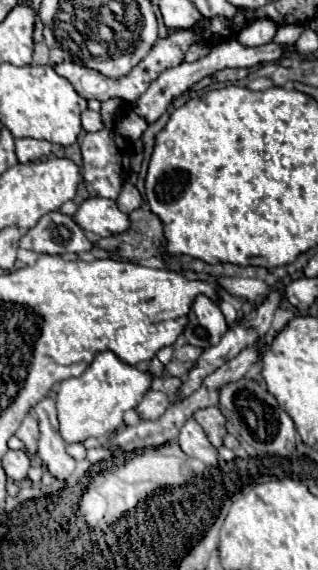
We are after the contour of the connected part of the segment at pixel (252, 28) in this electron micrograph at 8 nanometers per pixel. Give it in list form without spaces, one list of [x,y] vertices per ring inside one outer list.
[[[258,19],[258,21],[248,23],[238,33],[238,41],[244,43],[244,45],[250,45],[250,47],[264,45],[264,43],[270,43],[274,39],[276,29],[278,29],[278,25],[274,21],[270,21],[270,19]]]

